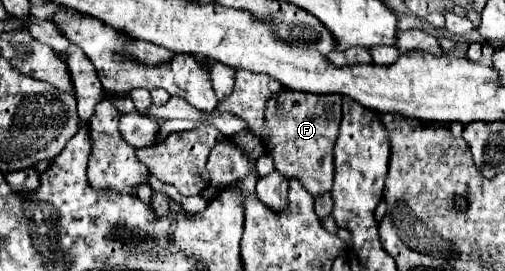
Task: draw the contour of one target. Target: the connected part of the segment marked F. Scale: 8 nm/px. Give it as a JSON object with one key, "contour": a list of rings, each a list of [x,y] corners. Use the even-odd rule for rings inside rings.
{"contour":[[[281,89],[267,99],[263,121],[269,131],[263,137],[265,151],[269,151],[277,171],[287,179],[299,179],[313,197],[329,193],[333,187],[333,145],[341,121],[341,95]]]}

